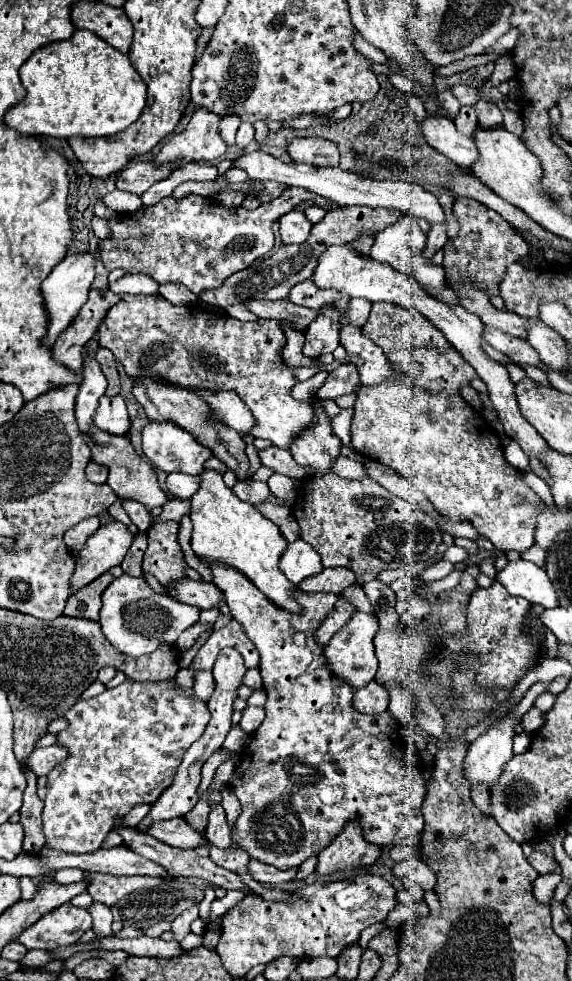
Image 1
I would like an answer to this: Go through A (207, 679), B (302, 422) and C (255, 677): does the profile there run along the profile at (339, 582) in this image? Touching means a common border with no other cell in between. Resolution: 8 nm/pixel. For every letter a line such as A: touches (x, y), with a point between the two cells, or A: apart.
A: apart
B: apart
C: apart

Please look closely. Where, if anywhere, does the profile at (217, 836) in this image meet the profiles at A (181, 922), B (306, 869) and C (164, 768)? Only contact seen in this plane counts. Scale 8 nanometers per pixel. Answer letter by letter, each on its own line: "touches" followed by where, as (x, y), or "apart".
A: apart
B: apart
C: apart

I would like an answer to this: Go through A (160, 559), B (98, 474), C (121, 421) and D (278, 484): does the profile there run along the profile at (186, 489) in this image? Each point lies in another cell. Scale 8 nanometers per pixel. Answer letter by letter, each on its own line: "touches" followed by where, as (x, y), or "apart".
A: apart
B: apart
C: apart
D: apart

